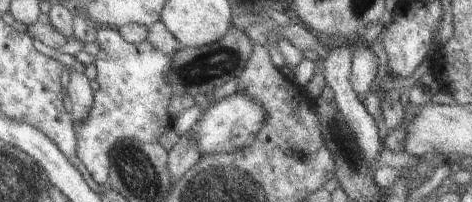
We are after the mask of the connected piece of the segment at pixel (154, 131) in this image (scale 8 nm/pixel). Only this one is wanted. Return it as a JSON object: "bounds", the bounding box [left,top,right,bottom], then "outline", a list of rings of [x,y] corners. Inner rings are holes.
{"bounds":[75,25,175,185],"outline":[[[97,25],[97,39],[101,50],[95,56],[99,90],[94,92],[90,114],[83,123],[75,123],[76,156],[89,171],[91,178],[103,185],[112,168],[111,152],[119,140],[131,138],[141,143],[157,143],[165,128],[170,128],[168,104],[173,98],[166,84],[165,74],[175,53],[164,54],[147,42],[128,44],[117,27]]]}

